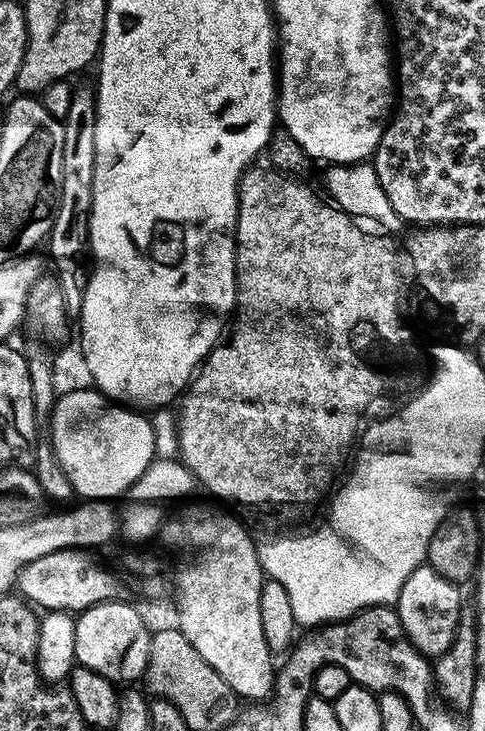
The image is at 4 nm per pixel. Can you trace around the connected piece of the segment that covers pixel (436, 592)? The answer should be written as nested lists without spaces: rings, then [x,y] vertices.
[[[427,562],[419,564],[414,570],[414,574],[410,574],[410,578],[406,578],[406,582],[402,582],[402,590],[398,594],[394,607],[402,622],[404,633],[422,655],[439,658],[454,642],[460,625],[462,607],[460,588],[461,585],[457,581],[447,580]]]

